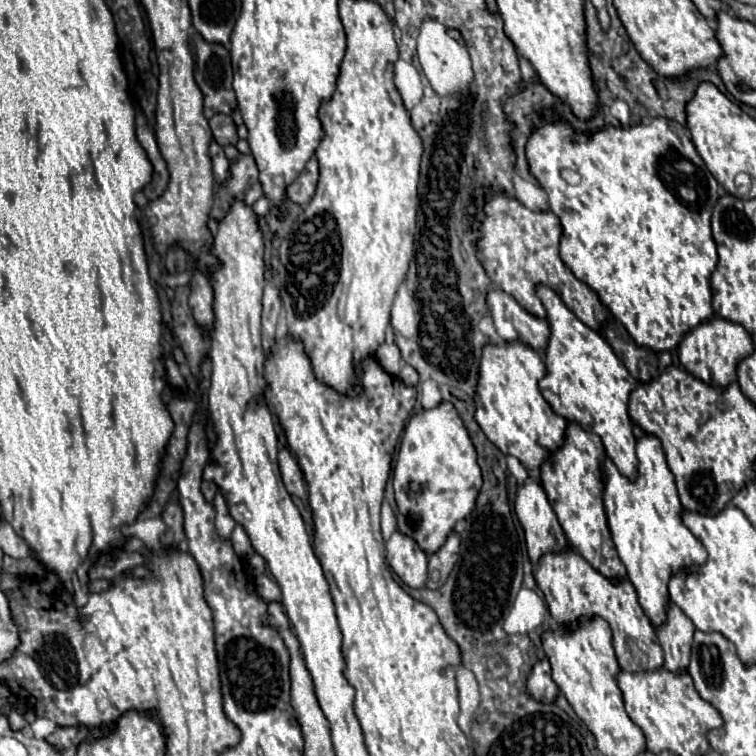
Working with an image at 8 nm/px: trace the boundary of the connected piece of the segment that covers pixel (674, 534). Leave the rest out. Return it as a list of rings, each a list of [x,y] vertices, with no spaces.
[[[645,433],[643,437],[637,439],[637,459],[639,459],[639,465],[637,465],[635,481],[621,475],[609,457],[603,459],[603,483],[605,483],[603,503],[605,503],[605,513],[607,513],[609,529],[613,535],[613,543],[617,547],[617,553],[621,557],[625,569],[627,569],[627,577],[637,591],[643,611],[647,613],[647,617],[651,619],[653,625],[659,625],[661,621],[665,621],[665,603],[669,599],[669,593],[667,593],[669,577],[683,567],[705,563],[707,551],[697,541],[697,537],[685,525],[681,525],[681,517],[677,517],[677,509],[681,509],[681,503],[679,503],[675,479],[667,467],[667,461],[665,461],[663,449],[661,449],[661,441],[655,435]]]

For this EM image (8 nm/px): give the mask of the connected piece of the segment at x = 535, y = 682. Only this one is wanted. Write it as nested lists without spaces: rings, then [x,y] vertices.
[[[547,659],[539,661],[531,669],[529,679],[527,679],[527,691],[535,701],[541,701],[541,703],[553,703],[557,699],[559,687],[551,679],[551,667]]]

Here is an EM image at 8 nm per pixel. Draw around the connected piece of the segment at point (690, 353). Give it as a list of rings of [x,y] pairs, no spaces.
[[[715,315],[709,321],[703,321],[691,331],[687,331],[677,347],[677,353],[681,365],[685,365],[685,369],[689,369],[689,373],[693,373],[695,377],[701,377],[701,381],[709,381],[709,385],[727,385],[737,377],[737,361],[753,353],[753,349],[755,347],[751,335],[739,323]]]

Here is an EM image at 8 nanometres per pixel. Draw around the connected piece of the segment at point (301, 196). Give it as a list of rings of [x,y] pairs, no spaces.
[[[311,157],[309,163],[305,165],[305,171],[299,175],[299,179],[293,185],[289,185],[287,197],[299,205],[307,205],[315,193],[317,179],[319,179],[319,165],[317,159]]]

